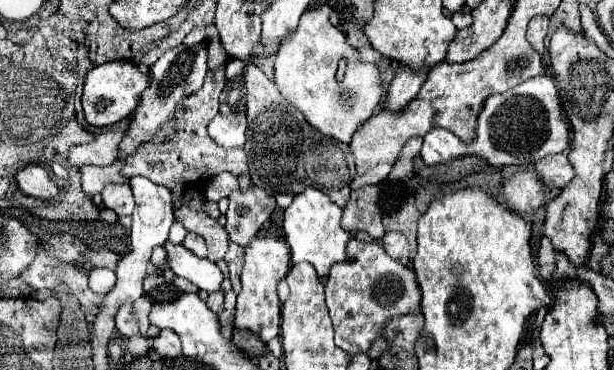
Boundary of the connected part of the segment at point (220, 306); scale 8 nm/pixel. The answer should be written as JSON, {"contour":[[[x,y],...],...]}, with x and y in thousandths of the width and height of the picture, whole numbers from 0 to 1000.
{"contour":[[[326,786],[322,797],[326,797],[326,808],[332,808],[339,819],[339,830],[349,846],[362,846],[365,841],[365,792],[362,786],[352,786],[352,792],[332,792],[332,786]]]}

